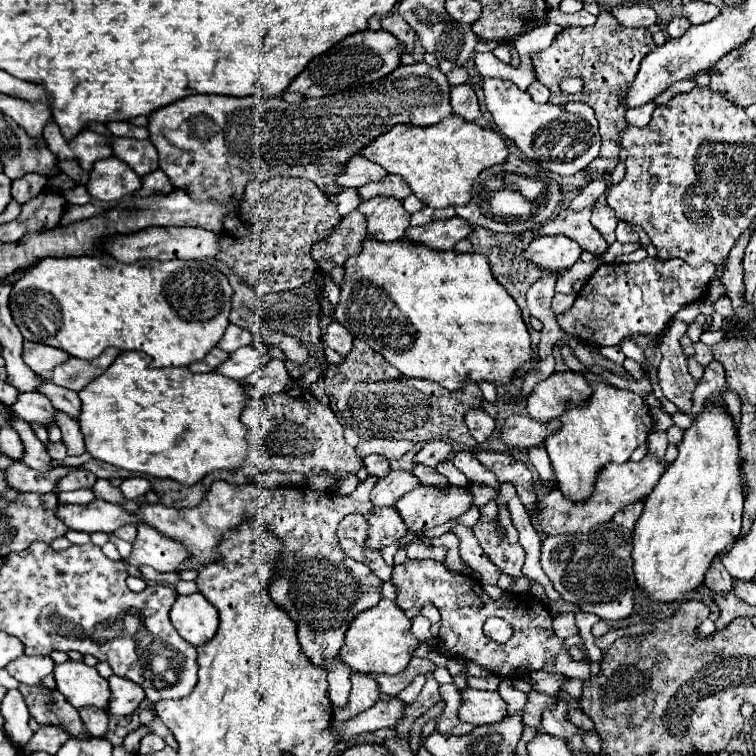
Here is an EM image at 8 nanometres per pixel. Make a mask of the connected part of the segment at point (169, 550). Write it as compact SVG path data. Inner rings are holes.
M138 524L138 536L134 540L132 556L126 560L132 566L152 566L158 572L178 572L184 562L188 562L188 550L174 538L162 536L156 528L148 524Z

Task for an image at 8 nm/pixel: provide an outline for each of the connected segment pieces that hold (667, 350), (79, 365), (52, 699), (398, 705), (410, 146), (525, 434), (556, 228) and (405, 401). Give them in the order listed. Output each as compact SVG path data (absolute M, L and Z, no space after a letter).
M672 322L664 336L660 338L662 362L658 366L658 384L666 400L670 400L680 412L690 414L692 410L692 392L696 380L688 374L688 356L680 346L680 338L686 334L686 322Z
M108 348L104 350L104 354L96 356L90 362L84 362L82 358L70 358L68 362L56 366L56 370L52 370L52 380L58 386L64 388L72 388L72 390L82 390L90 380L94 380L96 376L100 376L102 372L106 372L106 368L114 362L114 358L120 354L120 350L116 348Z
M18 686L28 704L30 716L38 724L58 724L76 738L86 738L88 732L78 716L78 710L72 708L58 690L48 690L42 686Z
M390 698L390 700L378 700L370 710L358 714L356 718L348 720L340 728L340 738L344 742L352 740L354 736L362 732L372 732L380 728L392 728L404 718L404 710L408 708L408 702L402 702L400 698Z
M448 116L436 126L394 126L390 132L384 132L370 142L360 154L380 164L388 174L404 178L412 194L416 194L426 206L446 208L466 204L476 176L488 166L504 162L508 148L504 138L494 130L484 130L460 116Z
M512 414L506 418L502 430L500 430L500 440L506 446L512 448L530 448L530 446L540 446L548 434L552 434L560 422L552 420L548 424L540 424L532 420L526 414Z
M572 208L560 210L560 214L552 220L548 220L544 226L538 226L534 232L536 236L558 236L564 234L570 240L578 242L584 250L596 254L602 254L608 246L602 238L602 234L590 224L592 208L584 208L580 212L574 212Z
M358 338L354 340L352 352L346 356L346 362L338 366L326 366L324 380L326 380L326 394L336 402L344 426L358 432L360 438L394 438L394 440L410 440L410 442L430 442L430 440L446 438L450 442L468 448L476 444L476 440L470 436L464 424L464 412L470 408L480 408L482 404L482 392L474 382L466 382L464 390L456 390L456 394L452 394L442 386L436 386L436 382L432 380L406 378L382 354L376 354L364 340Z

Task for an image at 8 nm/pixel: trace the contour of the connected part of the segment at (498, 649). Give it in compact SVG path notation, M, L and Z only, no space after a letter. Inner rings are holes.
M406 560L400 566L394 566L390 582L398 588L396 604L402 608L402 612L412 619L421 612L418 604L434 604L442 616L440 624L440 636L438 636L438 650L442 656L462 658L470 662L478 662L480 666L492 670L494 674L500 674L502 678L510 676L526 676L536 670L544 672L558 672L566 674L568 678L590 678L590 668L586 662L574 662L564 646L564 640L554 636L550 612L546 610L544 602L536 600L534 596L522 594L514 596L520 598L520 602L508 602L508 600L492 600L484 590L482 584L466 574L450 572L442 562L436 560ZM508 610L516 610L516 614L508 614ZM500 616L506 618L512 628L514 636L498 644L482 632L482 626L486 618Z

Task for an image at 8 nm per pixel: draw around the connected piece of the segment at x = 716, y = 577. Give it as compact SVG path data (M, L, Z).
M722 550L718 556L716 556L716 562L712 562L712 570L708 570L706 574L706 580L704 584L714 590L716 594L726 594L732 590L732 576L726 572L724 564L722 564L722 556L726 554L728 550Z

